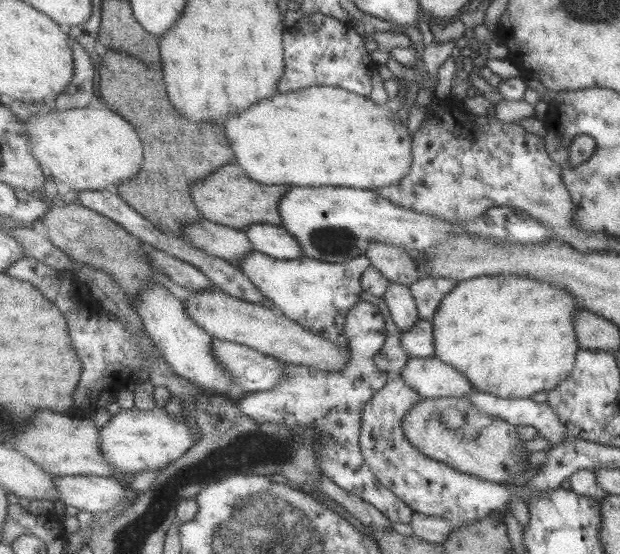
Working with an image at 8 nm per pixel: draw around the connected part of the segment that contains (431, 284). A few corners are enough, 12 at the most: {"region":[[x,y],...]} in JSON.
{"region":[[422,277],[406,285],[417,316],[430,320],[456,282]]}

